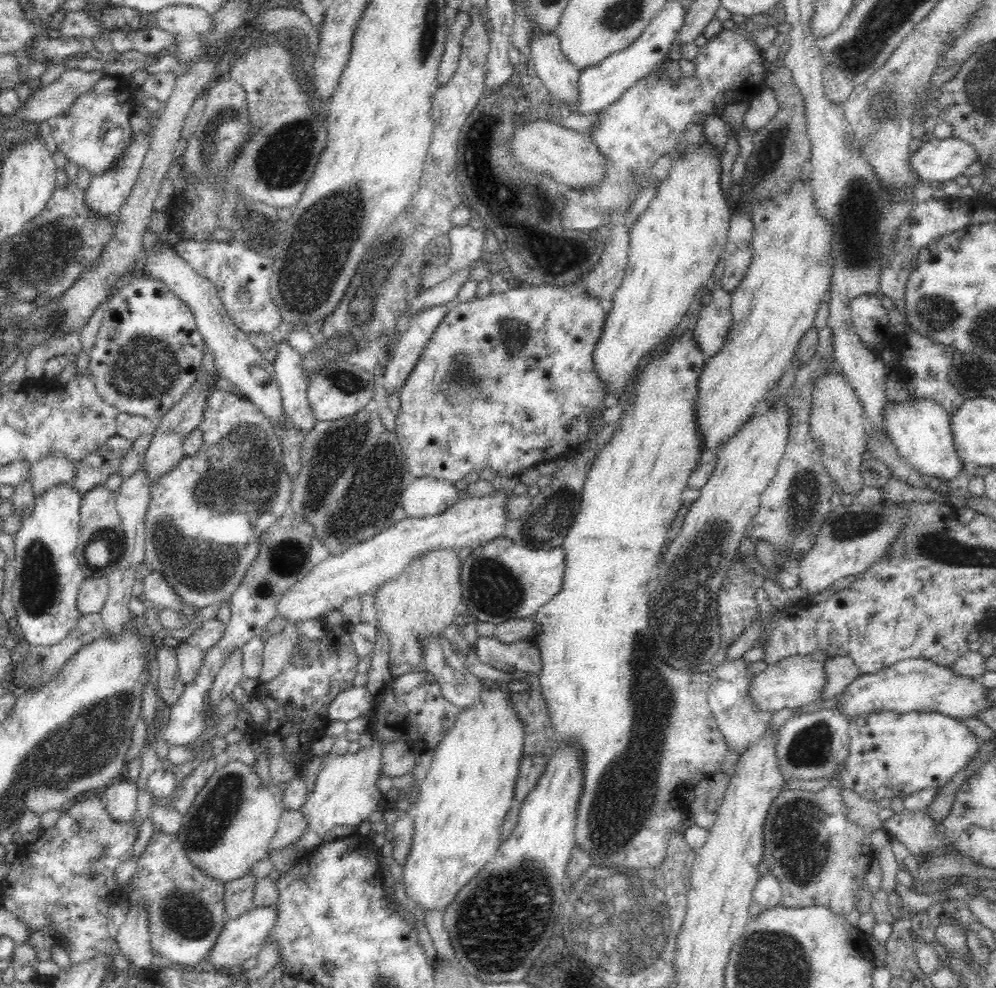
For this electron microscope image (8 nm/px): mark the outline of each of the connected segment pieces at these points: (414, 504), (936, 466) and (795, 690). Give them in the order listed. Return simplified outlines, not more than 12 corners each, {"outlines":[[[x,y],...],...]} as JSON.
{"outlines":[[[424,476],[401,494],[407,518],[443,514],[458,490]],[[886,399],[883,430],[925,479],[960,467],[950,413],[934,399]],[[790,656],[753,676],[758,712],[819,701],[823,663]]]}

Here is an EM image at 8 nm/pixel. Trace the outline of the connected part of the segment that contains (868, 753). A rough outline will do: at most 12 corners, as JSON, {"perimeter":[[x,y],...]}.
{"perimeter":[[939,712],[850,719],[838,779],[873,801],[944,786],[980,742]]}

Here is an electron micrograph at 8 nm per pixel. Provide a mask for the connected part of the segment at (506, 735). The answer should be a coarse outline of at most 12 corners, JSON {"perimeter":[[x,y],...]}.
{"perimeter":[[482,688],[434,748],[402,866],[441,910],[500,846],[524,735]]}

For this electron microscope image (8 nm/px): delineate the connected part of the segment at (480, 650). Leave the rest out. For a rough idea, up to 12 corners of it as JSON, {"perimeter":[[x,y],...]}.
{"perimeter":[[479,636],[471,651],[502,671],[540,670],[532,638],[506,644]]}

